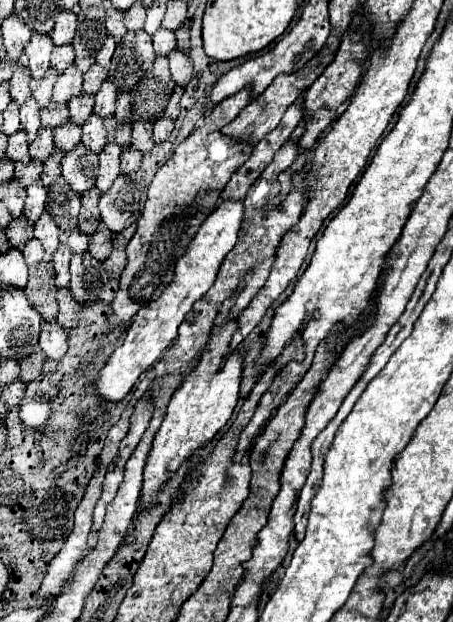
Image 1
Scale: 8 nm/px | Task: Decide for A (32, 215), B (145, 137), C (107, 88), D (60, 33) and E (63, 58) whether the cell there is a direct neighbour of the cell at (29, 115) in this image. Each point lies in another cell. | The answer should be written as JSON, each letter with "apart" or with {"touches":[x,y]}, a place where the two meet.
{"A":"apart","B":"apart","C":"apart","D":"apart","E":"apart"}

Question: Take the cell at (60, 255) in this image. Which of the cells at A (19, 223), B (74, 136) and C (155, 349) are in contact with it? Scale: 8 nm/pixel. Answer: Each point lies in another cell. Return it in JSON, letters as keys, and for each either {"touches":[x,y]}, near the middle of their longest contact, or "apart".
{"A":"apart","B":"apart","C":"apart"}

